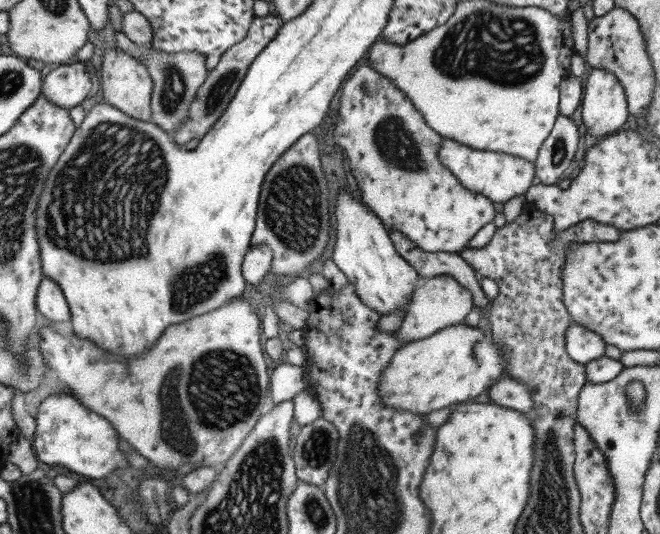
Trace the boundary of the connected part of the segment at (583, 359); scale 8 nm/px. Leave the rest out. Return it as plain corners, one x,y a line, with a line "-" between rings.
570,323
565,330
565,351
572,361
583,365
605,354
605,341
597,333

